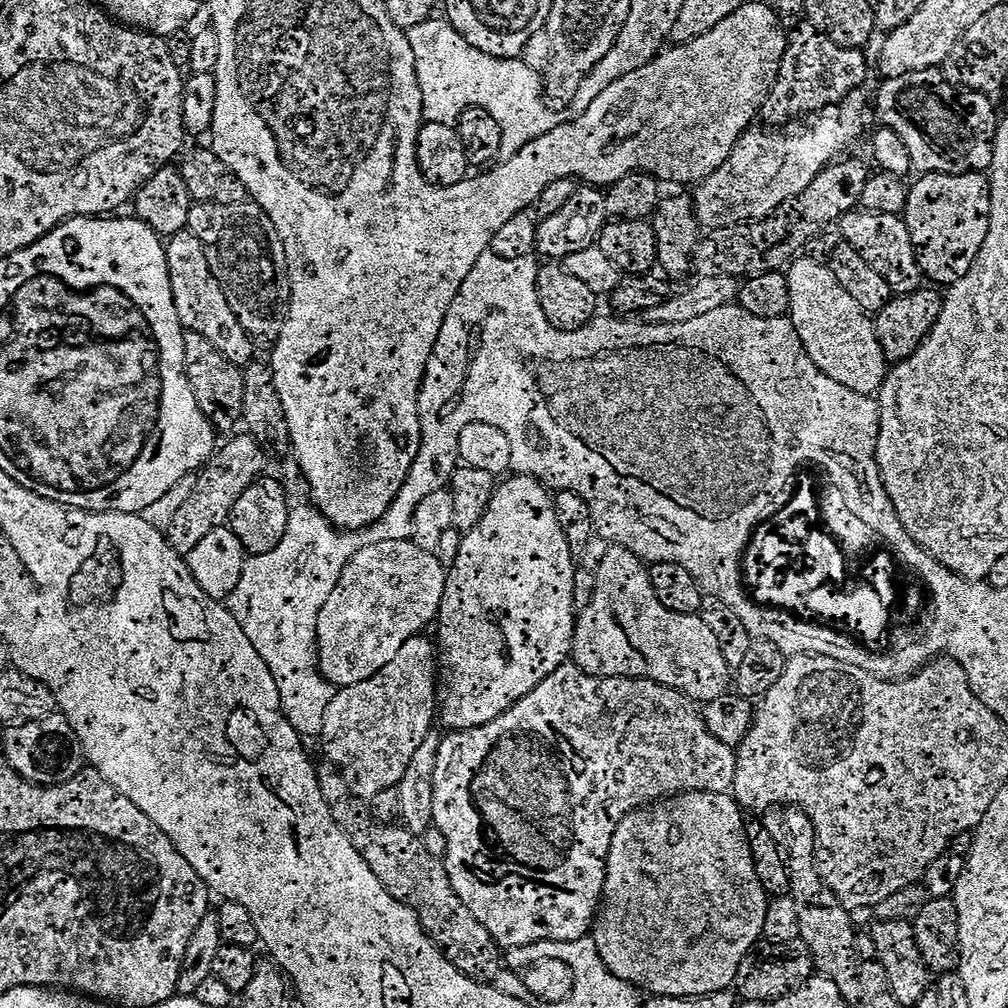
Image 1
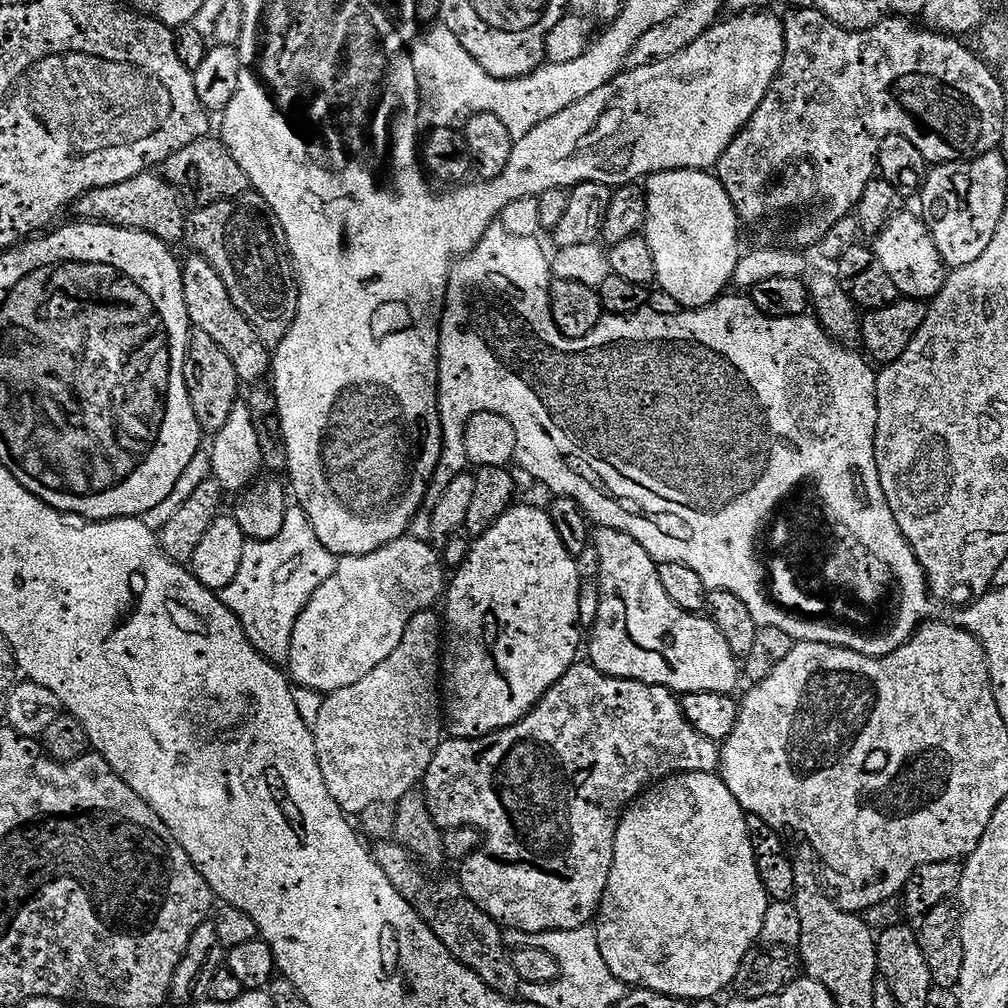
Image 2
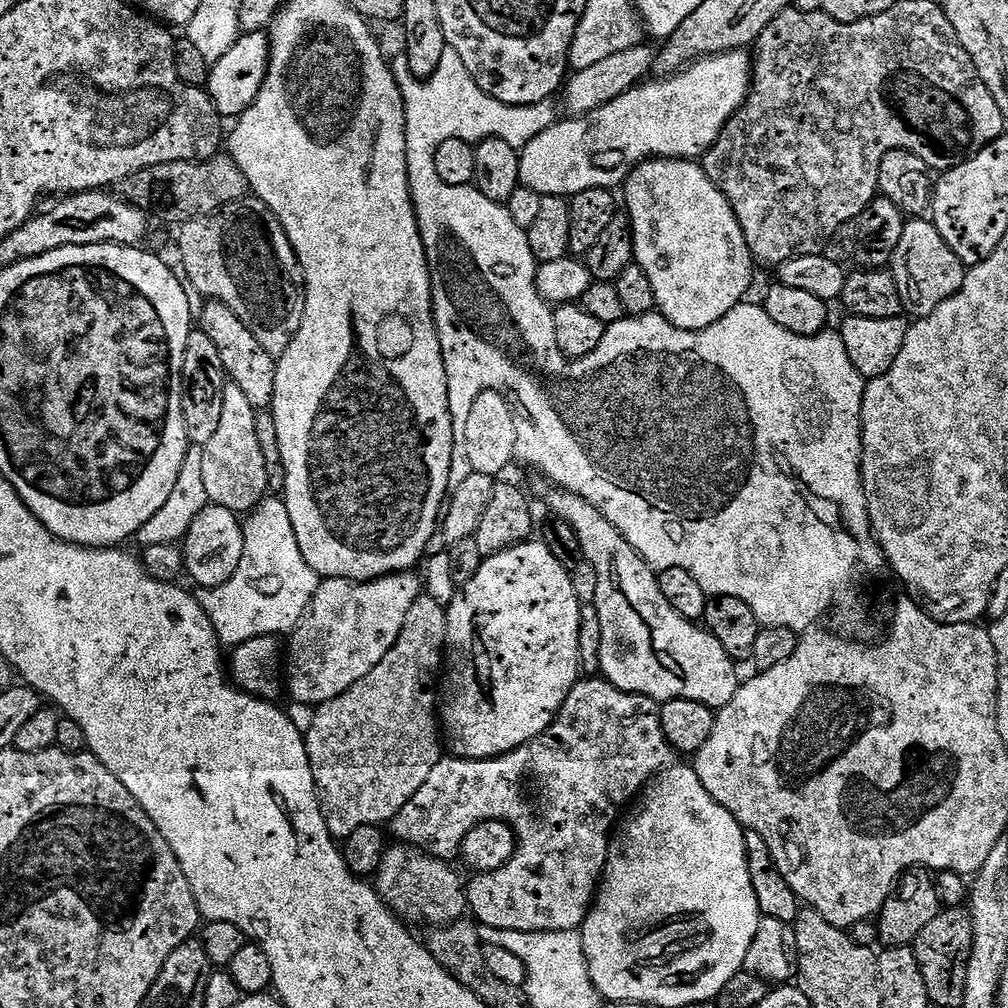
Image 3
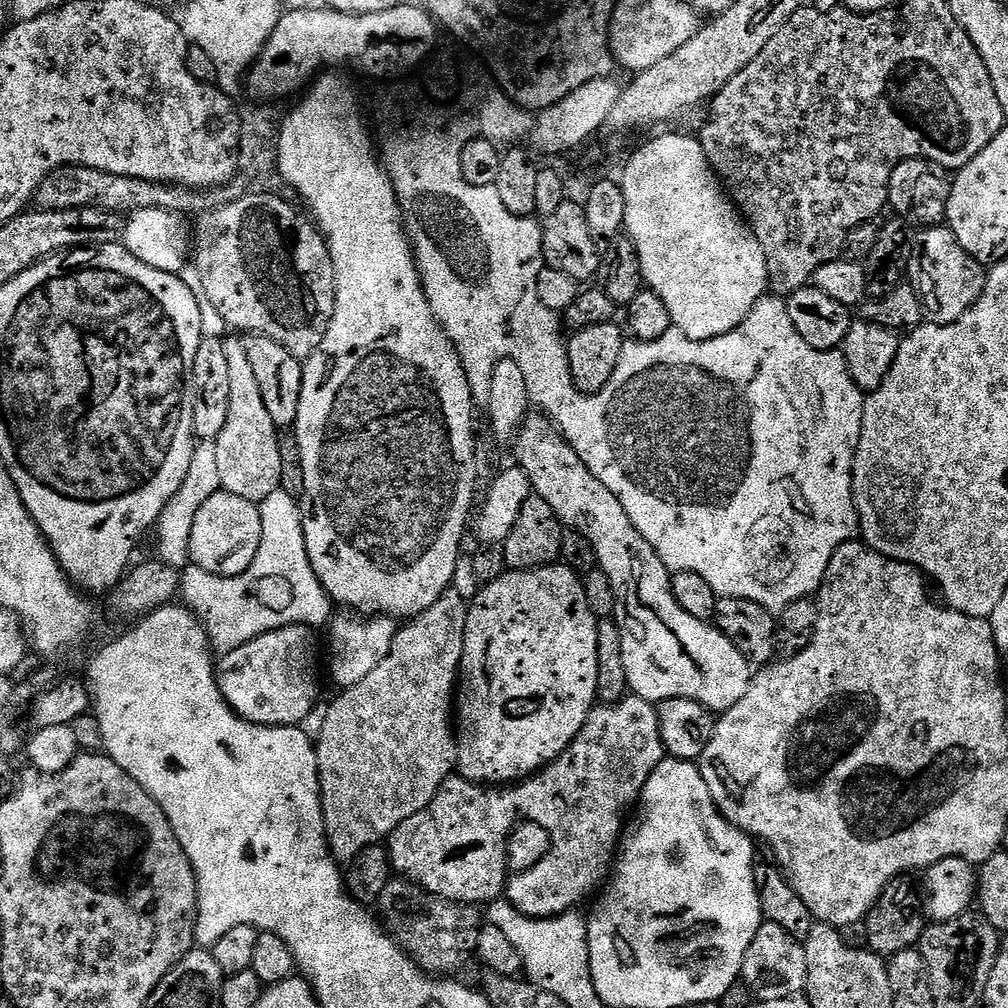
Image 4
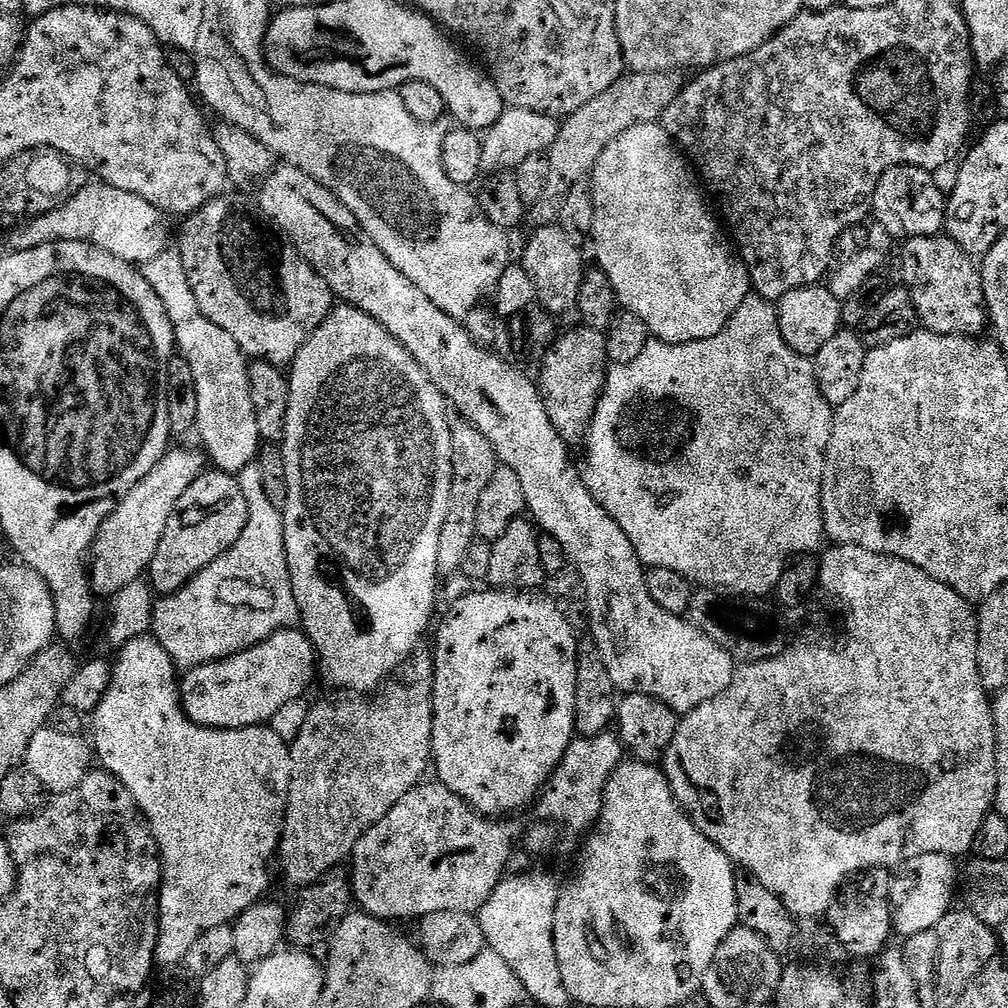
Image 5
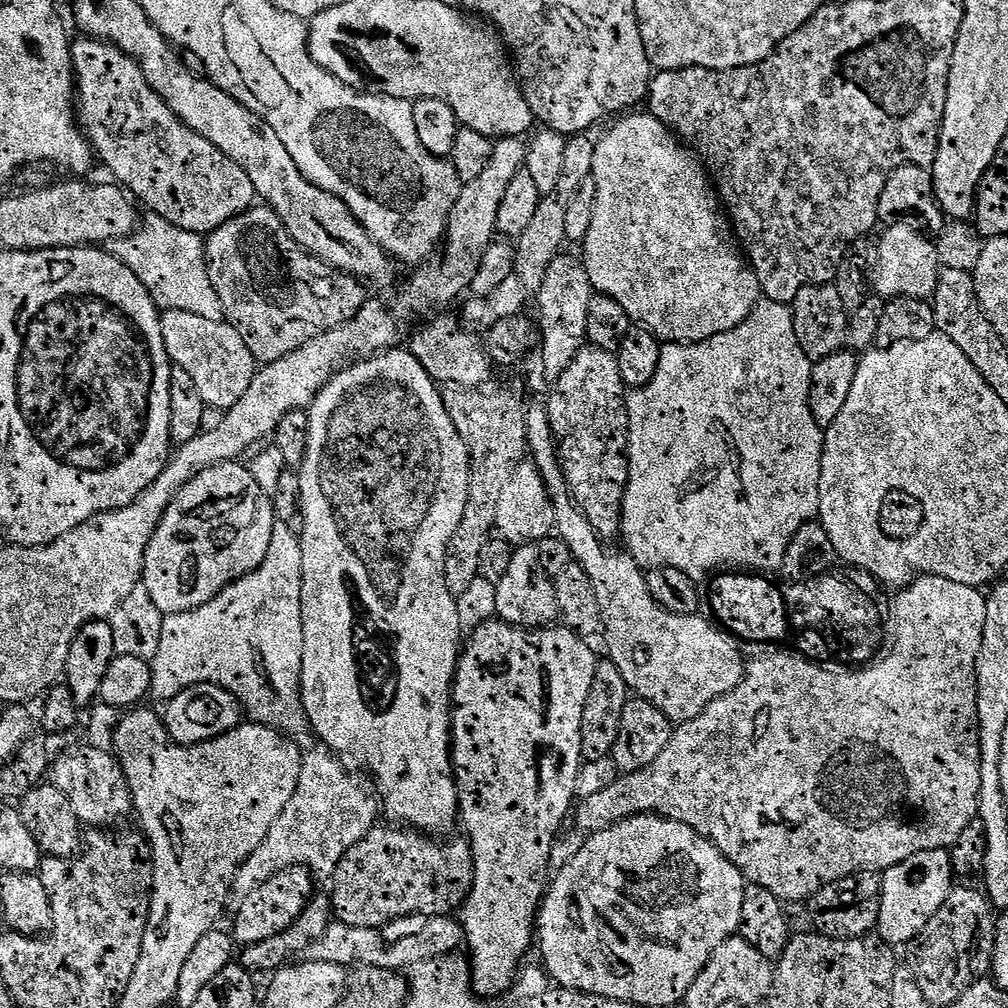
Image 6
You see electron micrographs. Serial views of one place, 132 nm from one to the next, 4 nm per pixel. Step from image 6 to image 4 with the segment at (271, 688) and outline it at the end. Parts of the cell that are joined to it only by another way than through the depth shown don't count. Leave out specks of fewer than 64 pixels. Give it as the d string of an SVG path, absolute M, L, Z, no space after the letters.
M189 563L188 567L180 572L180 596L183 603L203 624L204 631L208 634L208 643L217 653L233 652L238 650L238 646L280 628L278 616L282 616L284 612L262 612L264 608L278 610L278 606L274 600L268 602L264 598L266 586L256 586L258 580L260 572L256 572L256 568L252 568L247 576L239 580L216 576L193 563Z

